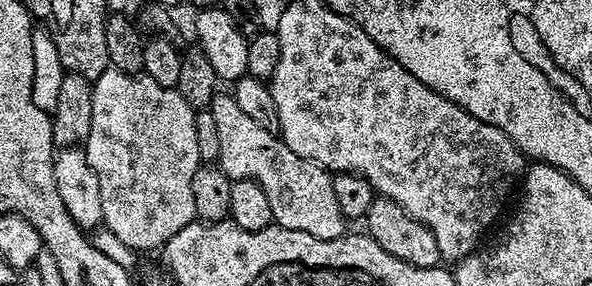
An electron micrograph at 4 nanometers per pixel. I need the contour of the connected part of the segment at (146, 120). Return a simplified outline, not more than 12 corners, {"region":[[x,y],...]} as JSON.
{"region":[[145,74],[93,81],[84,151],[133,250],[195,223],[195,109]]}

